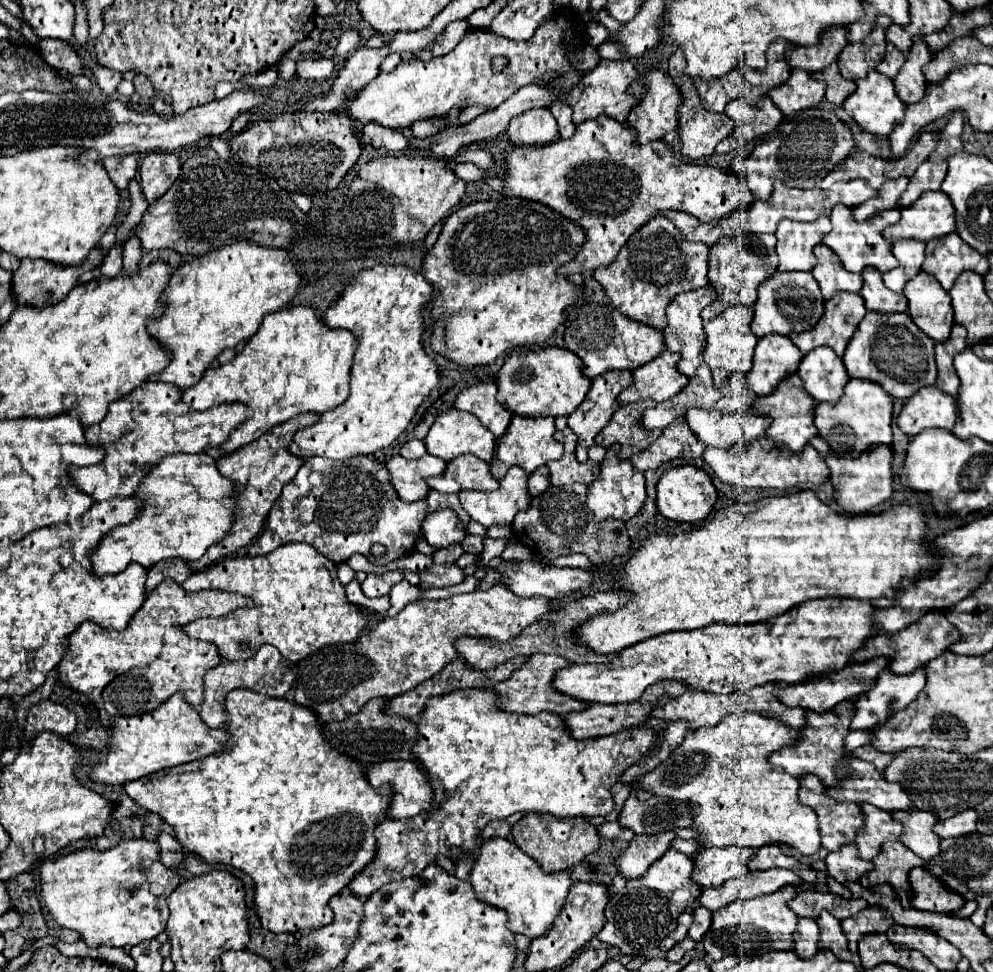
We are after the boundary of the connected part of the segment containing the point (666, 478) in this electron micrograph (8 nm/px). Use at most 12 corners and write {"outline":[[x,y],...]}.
{"outline":[[703,469],[665,471],[657,509],[681,523],[703,521],[717,491]]}

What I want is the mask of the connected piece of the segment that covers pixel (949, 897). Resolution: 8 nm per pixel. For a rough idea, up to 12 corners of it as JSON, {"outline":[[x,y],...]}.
{"outline":[[925,867],[909,873],[915,909],[951,913],[965,905]]}

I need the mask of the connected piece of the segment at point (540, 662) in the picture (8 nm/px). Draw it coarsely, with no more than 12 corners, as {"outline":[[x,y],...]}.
{"outline":[[533,655],[493,687],[505,711],[565,715],[589,703],[553,687],[565,657]]}

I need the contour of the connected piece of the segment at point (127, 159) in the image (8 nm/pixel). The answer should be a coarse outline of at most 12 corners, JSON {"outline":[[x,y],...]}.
{"outline":[[139,155],[105,159],[105,169],[119,189],[135,177]]}

